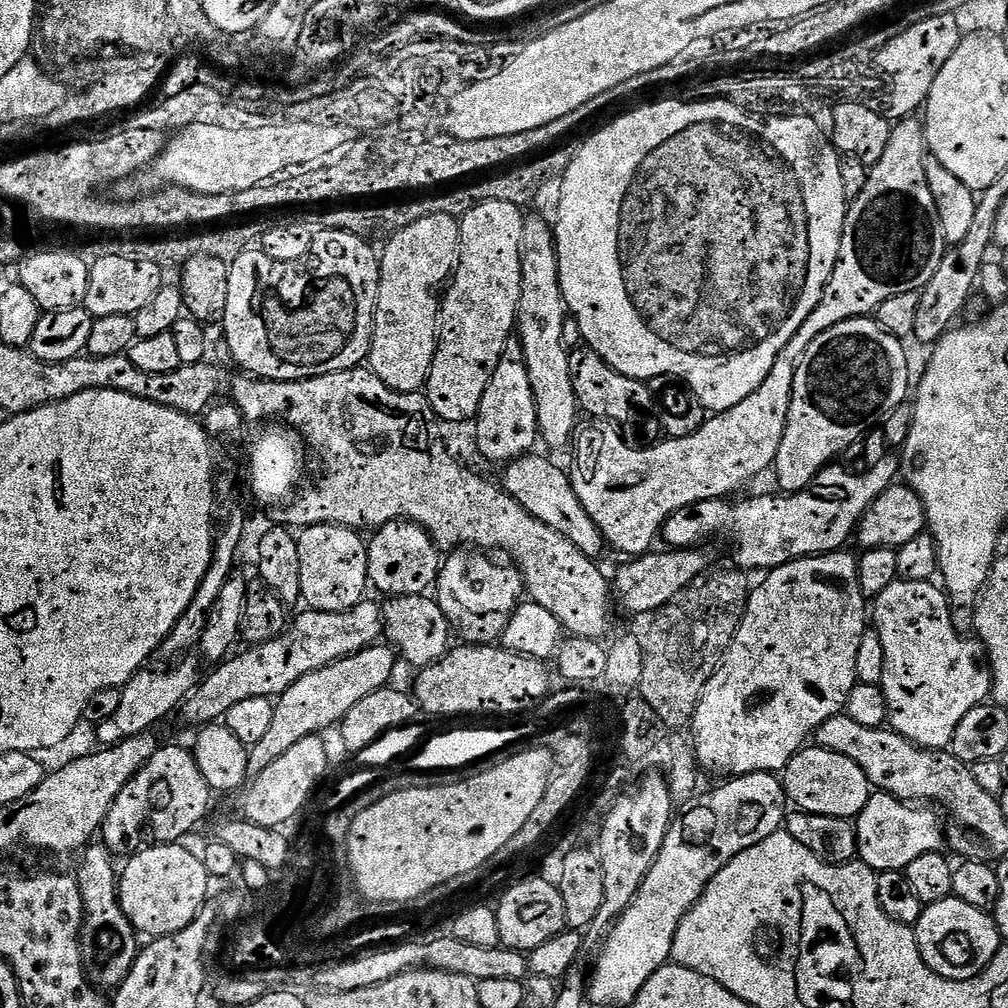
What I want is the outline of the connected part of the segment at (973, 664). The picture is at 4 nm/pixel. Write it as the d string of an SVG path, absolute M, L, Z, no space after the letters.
M898 578L886 590L874 597L876 604L876 632L882 653L882 675L878 683L888 703L891 731L905 736L919 748L944 750L954 738L954 730L970 710L985 703L992 694L992 665L988 663L988 649L976 638L961 638L954 630L948 597L943 587L929 581Z

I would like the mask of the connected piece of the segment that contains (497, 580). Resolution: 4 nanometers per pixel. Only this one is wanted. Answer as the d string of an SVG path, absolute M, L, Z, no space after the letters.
M456 550L452 556L443 561L440 566L440 575L436 578L434 585L434 599L436 605L446 614L451 631L461 636L465 645L482 644L492 646L503 637L506 626L512 617L512 611L525 599L526 589L524 577L520 574L520 569L509 566L507 563L495 564L491 560L491 555L480 550Z

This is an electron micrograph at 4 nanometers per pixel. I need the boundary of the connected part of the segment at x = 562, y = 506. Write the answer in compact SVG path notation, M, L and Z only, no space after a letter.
M536 455L519 456L503 469L504 491L510 494L510 498L514 498L514 502L518 502L518 506L525 508L534 518L538 518L538 522L546 522L550 530L558 530L558 534L574 542L574 546L578 546L582 554L600 558L604 548L606 549L604 535L598 530L590 514L586 514L582 502L578 502L578 494L574 494L571 475L565 469L563 472L554 461Z

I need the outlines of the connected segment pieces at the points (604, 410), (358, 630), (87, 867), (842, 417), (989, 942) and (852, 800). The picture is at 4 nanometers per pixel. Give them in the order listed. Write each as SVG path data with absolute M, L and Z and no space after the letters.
M573 351L571 355L568 357L568 361L570 362L570 382L574 382L574 394L576 395L576 403L578 405L579 411L581 413L589 412L592 416L597 416L595 419L600 422L611 422L617 426L625 426L624 424L632 424L635 420L648 420L653 419L654 416L654 401L652 398L652 389L649 387L647 383L643 380L635 380L634 378L630 378L629 376L624 376L620 372L614 371L613 368L609 366L608 363L605 362L602 357L595 354L587 354L588 356L583 356L582 353Z
M361 602L358 607L350 609L349 612L304 610L297 620L295 617L285 627L280 636L275 636L273 640L267 640L265 644L245 647L243 649L245 652L237 651L235 654L229 655L227 660L215 665L211 669L212 673L205 680L203 677L202 682L197 683L191 695L183 701L182 713L184 712L185 718L190 723L196 724L195 726L207 726L223 721L225 714L237 702L242 702L246 698L279 698L286 689L294 686L294 682L298 682L298 678L319 668L325 668L326 665L332 664L336 660L345 660L347 656L353 656L355 652L360 652L363 648L373 647L379 641L376 639L381 639L384 622L381 605L368 603Z
M104 845L93 846L83 851L82 862L76 870L76 877L82 890L84 910L80 953L83 954L84 970L93 987L114 990L133 968L139 955L140 943L138 944L136 929L120 906L118 874L112 864L113 857Z
M861 318L848 320L846 322L838 322L838 326L830 326L830 330L826 330L826 334L818 334L818 338L814 338L814 342L810 342L810 346L806 350L806 354L796 365L796 373L794 374L794 386L792 387L792 401L790 402L790 410L788 411L788 421L786 422L786 430L782 442L778 446L778 454L774 465L774 473L776 472L776 480L780 483L779 491L784 494L793 492L803 492L809 487L808 484L839 452L847 450L851 444L856 444L864 436L864 431L871 426L872 423L882 422L891 414L899 404L905 403L910 396L910 388L908 392L908 356L904 353L905 341L899 336L890 334L886 330L882 330L882 326L877 324L875 319Z
M954 895L927 905L914 931L926 966L947 980L969 980L980 975L990 966L1002 943L995 919L985 909L970 906Z
M805 747L797 752L782 773L782 783L789 801L792 800L802 812L813 812L823 816L855 818L866 806L870 795L868 775L850 758L834 754L825 748Z

